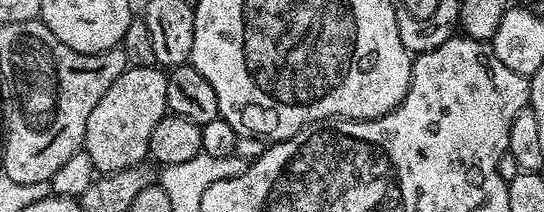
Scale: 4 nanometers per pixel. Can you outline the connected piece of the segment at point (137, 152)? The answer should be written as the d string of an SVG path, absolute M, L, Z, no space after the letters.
M134 65L126 70L98 99L86 123L83 152L90 155L97 174L122 171L141 164L148 157L150 134L168 113L166 83L168 73L156 65Z

